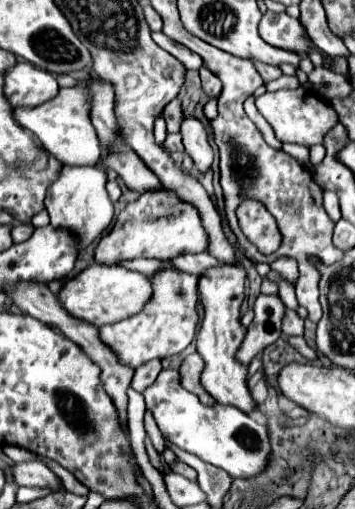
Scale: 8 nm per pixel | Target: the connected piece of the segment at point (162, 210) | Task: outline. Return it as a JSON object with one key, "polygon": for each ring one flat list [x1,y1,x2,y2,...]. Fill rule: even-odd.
{"polygon":[[149,191,119,213,113,229,97,243,95,261,103,265,119,265,121,261,137,257,173,259,185,253,201,251,207,251,207,235,195,207,177,199,173,191]]}

